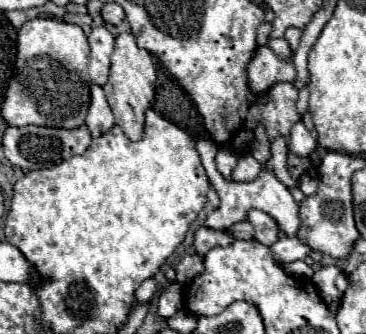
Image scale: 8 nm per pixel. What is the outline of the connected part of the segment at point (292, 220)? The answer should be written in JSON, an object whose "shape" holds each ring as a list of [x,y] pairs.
{"shape":[[[196,138],[196,150],[200,152],[200,158],[202,158],[202,164],[204,164],[204,168],[206,168],[206,174],[208,174],[208,178],[210,178],[210,184],[214,186],[214,190],[216,190],[218,196],[220,196],[220,206],[218,206],[218,210],[214,212],[214,216],[208,216],[208,218],[206,218],[206,222],[204,222],[206,226],[216,228],[216,230],[226,230],[226,228],[230,228],[232,224],[246,220],[248,210],[258,208],[258,210],[266,212],[268,216],[272,216],[272,218],[276,220],[278,228],[280,228],[286,236],[296,236],[296,234],[298,234],[300,224],[302,224],[300,214],[298,214],[300,206],[298,206],[298,202],[292,198],[290,190],[288,190],[282,182],[278,182],[272,172],[266,172],[266,170],[264,170],[264,172],[262,172],[256,180],[252,180],[252,182],[234,182],[234,184],[230,184],[230,182],[226,182],[226,180],[220,176],[220,172],[216,170],[216,162],[214,162],[214,160],[216,160],[218,148],[216,148],[210,140],[206,140],[206,138]]]}

